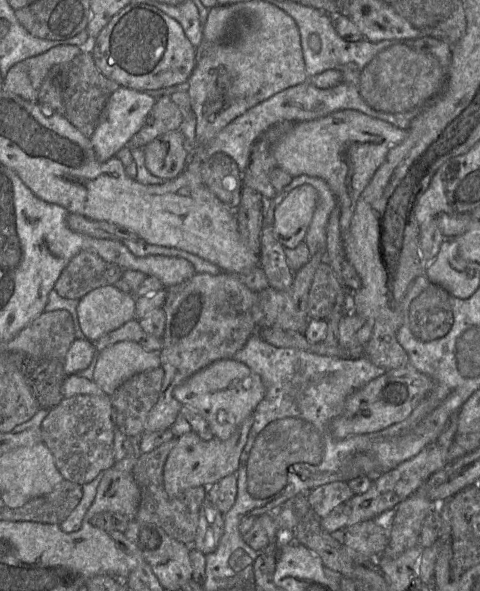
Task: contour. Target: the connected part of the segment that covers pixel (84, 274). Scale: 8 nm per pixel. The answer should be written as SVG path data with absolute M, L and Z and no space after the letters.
M82 251L75 255L60 273L54 290L64 298L80 299L88 292L114 285L125 269L102 259L97 253Z

